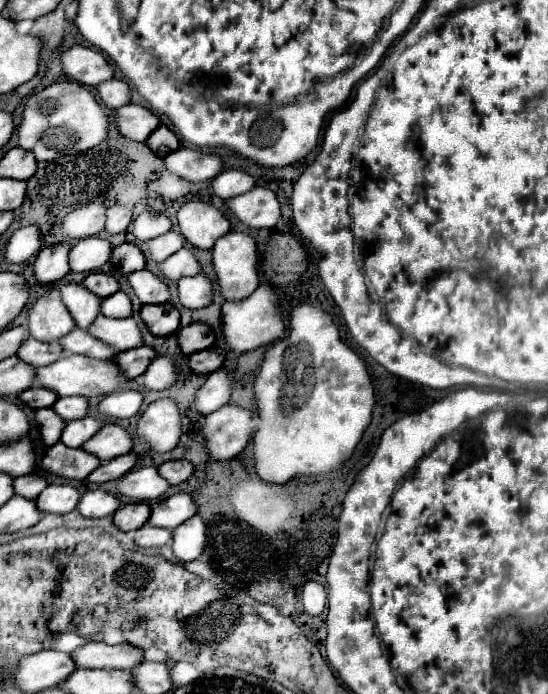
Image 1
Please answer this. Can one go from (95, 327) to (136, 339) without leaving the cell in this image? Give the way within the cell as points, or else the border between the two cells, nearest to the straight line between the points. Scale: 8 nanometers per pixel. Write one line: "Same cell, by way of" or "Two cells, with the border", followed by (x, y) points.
Same cell, by way of (115, 335)

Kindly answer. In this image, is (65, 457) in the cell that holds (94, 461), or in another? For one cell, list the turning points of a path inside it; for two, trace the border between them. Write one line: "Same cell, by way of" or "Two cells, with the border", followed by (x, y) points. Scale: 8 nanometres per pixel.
Same cell, by way of (78, 454)

